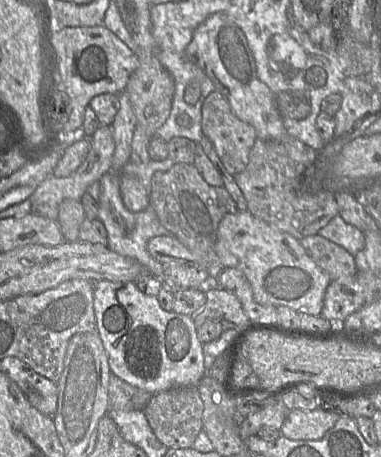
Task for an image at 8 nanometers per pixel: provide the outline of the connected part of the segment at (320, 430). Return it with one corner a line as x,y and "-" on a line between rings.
317,408
311,411
293,409
287,412
280,435
290,440
319,440
331,429
339,415

